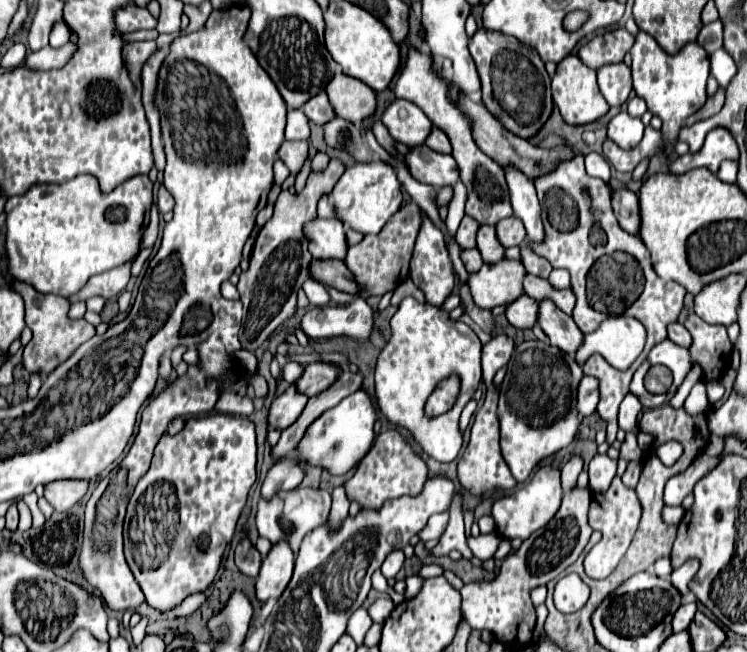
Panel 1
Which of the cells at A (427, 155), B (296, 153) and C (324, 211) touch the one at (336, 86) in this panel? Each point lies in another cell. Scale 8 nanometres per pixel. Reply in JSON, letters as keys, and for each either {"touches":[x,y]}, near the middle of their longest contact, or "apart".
{"A":"apart","B":"apart","C":"apart"}

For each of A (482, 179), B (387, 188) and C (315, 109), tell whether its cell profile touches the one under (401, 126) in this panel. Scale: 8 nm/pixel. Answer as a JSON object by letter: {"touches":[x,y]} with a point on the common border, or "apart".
{"A":{"touches":[419,108]},"B":"apart","C":"apart"}

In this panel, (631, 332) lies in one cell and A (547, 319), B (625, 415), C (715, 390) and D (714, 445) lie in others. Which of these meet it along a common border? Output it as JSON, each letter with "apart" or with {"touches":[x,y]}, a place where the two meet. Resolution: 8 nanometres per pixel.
{"A":{"touches":[580,345]},"B":"apart","C":"apart","D":"apart"}

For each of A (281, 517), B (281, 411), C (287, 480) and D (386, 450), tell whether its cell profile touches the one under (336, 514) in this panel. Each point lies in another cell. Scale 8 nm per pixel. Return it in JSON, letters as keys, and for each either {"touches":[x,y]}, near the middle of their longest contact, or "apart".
{"A":{"touches":[330,506]},"B":"apart","C":"apart","D":{"touches":[346,494]}}

